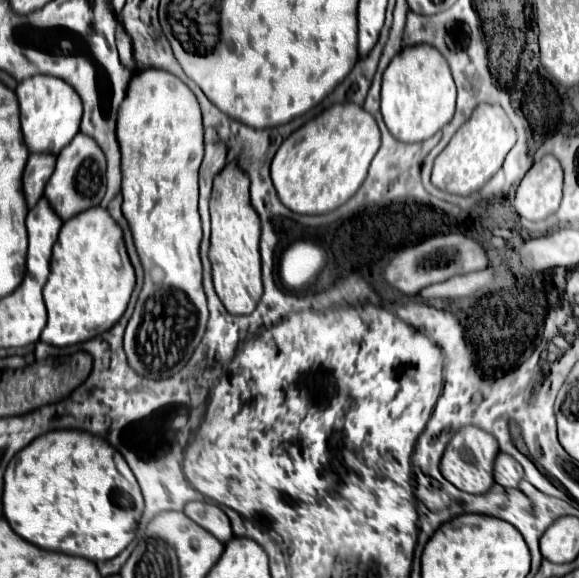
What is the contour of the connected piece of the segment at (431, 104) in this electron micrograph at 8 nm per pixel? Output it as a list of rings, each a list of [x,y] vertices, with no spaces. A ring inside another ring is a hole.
[[[430,44],[402,48],[384,70],[382,78],[382,116],[400,142],[422,142],[434,136],[454,116],[456,86],[448,62]]]

